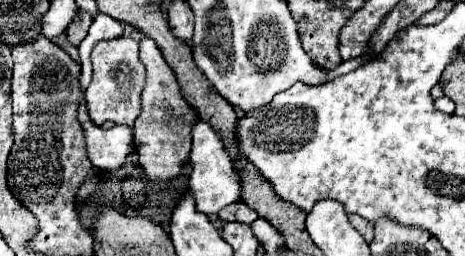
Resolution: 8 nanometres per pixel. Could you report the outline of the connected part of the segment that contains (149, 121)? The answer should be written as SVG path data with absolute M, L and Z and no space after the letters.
M153 38L139 40L139 58L145 66L145 86L141 94L141 114L135 120L135 152L139 154L139 164L147 178L157 182L167 182L181 172L183 162L191 152L191 124L197 120L193 108L185 102L179 92L175 74L163 60L161 50L155 46Z

